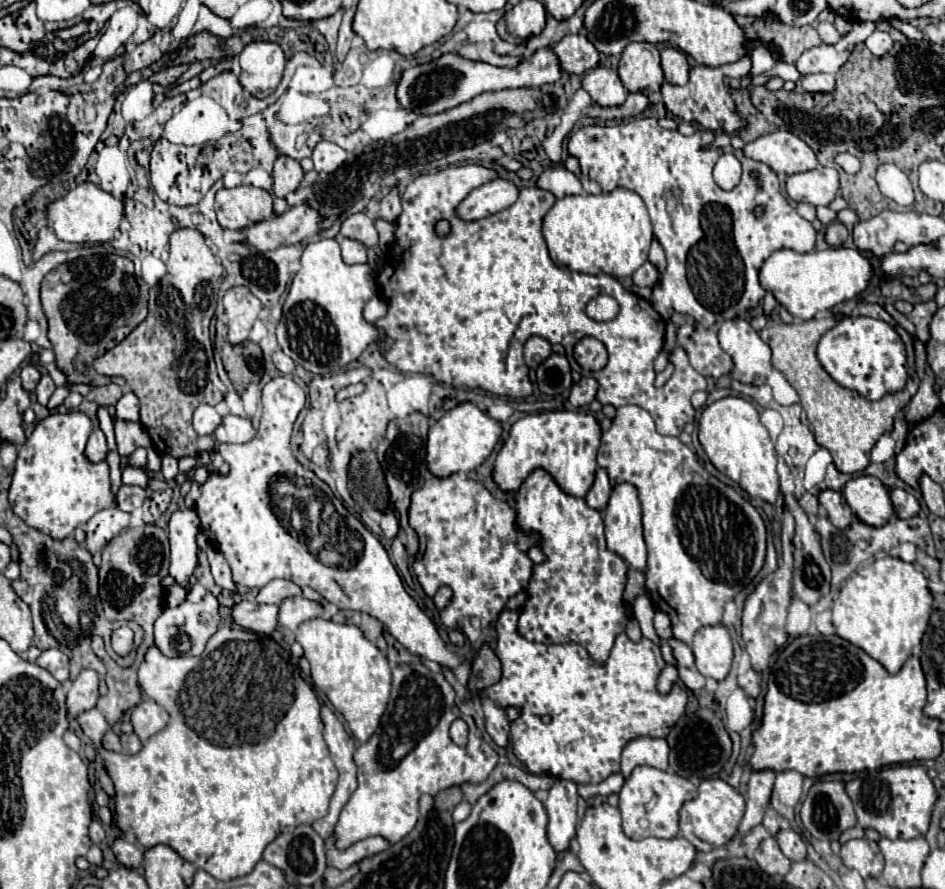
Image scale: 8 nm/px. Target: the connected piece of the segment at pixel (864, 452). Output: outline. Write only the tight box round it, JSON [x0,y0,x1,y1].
[768,317,916,473]

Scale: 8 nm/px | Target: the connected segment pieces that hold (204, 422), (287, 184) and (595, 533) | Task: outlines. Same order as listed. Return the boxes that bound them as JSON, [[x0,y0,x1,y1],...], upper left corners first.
[[194,405,222,435],[272,157,304,197],[516,469,628,663]]

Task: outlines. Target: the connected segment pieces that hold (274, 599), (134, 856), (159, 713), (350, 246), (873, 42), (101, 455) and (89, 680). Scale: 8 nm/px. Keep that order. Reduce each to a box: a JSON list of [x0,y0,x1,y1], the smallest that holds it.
[[256,579,302,603],[112,839,142,869],[130,699,170,743],[336,235,366,265],[866,31,892,55],[84,429,108,463],[66,671,98,719]]

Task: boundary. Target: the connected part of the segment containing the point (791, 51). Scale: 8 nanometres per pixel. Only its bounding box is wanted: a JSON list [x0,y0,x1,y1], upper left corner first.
[736,17,822,63]

